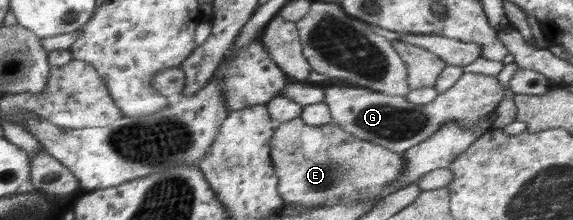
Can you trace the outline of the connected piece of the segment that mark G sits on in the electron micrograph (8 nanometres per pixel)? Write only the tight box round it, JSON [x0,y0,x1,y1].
[323,73,505,153]

